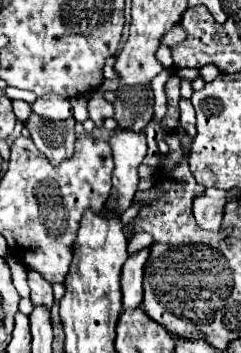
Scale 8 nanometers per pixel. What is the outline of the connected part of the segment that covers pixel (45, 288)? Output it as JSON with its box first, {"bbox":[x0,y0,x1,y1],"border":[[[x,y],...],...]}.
{"bbox":[29,270,53,308],"border":[[[29,270],[29,288],[31,288],[31,302],[33,306],[43,304],[47,308],[53,306],[53,290],[47,280],[43,280],[37,270]]]}

